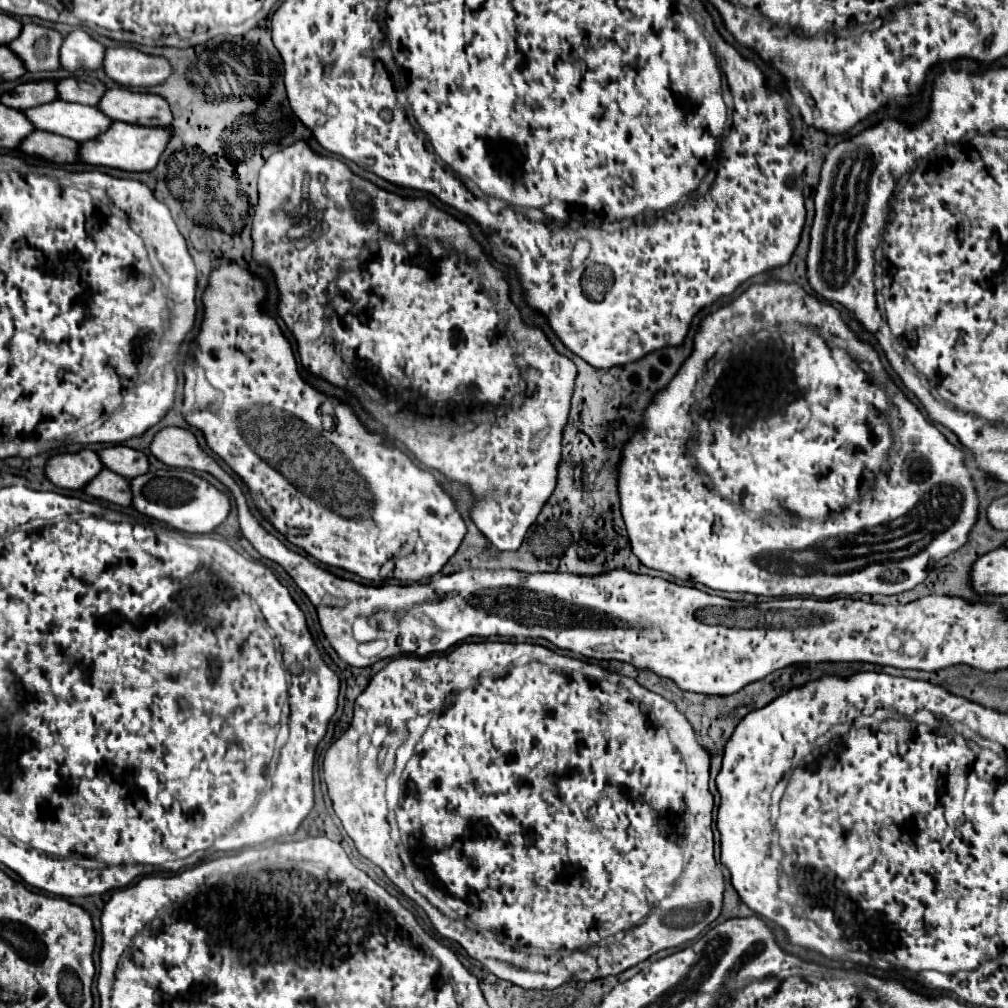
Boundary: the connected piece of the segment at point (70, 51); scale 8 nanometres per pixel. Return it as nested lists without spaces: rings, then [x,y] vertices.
[[[82,29],[70,31],[62,39],[60,47],[60,67],[74,73],[80,69],[94,71],[102,65],[104,59],[104,47],[94,41],[90,35],[86,35]]]

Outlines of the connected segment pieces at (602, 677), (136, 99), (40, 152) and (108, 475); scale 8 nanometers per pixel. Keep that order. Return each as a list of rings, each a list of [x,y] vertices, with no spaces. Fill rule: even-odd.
[[[482,641],[482,643],[462,643],[462,645],[458,645],[458,647],[456,647],[456,649],[454,649],[454,651],[452,651],[452,653],[448,653],[448,655],[432,655],[432,657],[400,657],[400,659],[392,659],[392,661],[390,661],[390,663],[388,663],[388,665],[386,665],[386,667],[384,667],[384,669],[382,669],[382,671],[378,671],[378,673],[376,673],[376,675],[372,675],[372,677],[370,677],[370,681],[368,681],[368,685],[366,685],[366,689],[364,689],[364,691],[362,691],[362,693],[360,693],[360,695],[358,695],[358,697],[356,697],[356,701],[354,701],[354,717],[352,717],[352,721],[350,721],[350,727],[348,727],[348,729],[346,729],[346,731],[344,731],[344,733],[342,733],[342,735],[340,735],[340,737],[338,737],[338,739],[336,739],[336,741],[334,741],[334,743],[332,743],[332,745],[330,745],[330,747],[328,747],[328,751],[326,751],[326,757],[324,757],[324,781],[326,781],[326,785],[328,785],[328,795],[330,795],[330,799],[332,799],[332,805],[334,805],[334,813],[336,813],[336,815],[338,815],[338,819],[340,819],[340,821],[342,821],[342,827],[344,827],[344,829],[346,829],[346,833],[348,833],[348,837],[350,837],[350,839],[352,839],[352,841],[354,841],[354,845],[356,845],[356,849],[358,849],[358,853],[360,853],[360,855],[362,855],[362,857],[366,857],[366,859],[368,859],[368,861],[372,861],[372,863],[376,863],[376,865],[378,865],[378,867],[380,867],[380,869],[382,869],[382,871],[384,871],[384,873],[386,873],[386,877],[388,877],[388,879],[390,879],[390,881],[392,881],[392,883],[396,883],[396,885],[398,885],[398,889],[402,889],[402,893],[404,893],[404,895],[406,895],[406,897],[412,897],[412,895],[420,895],[420,893],[416,893],[416,891],[414,891],[414,889],[412,889],[412,886],[413,886],[413,885],[417,885],[417,884],[416,884],[416,883],[415,883],[415,882],[414,882],[414,880],[415,880],[415,879],[416,879],[416,878],[421,878],[421,877],[422,877],[422,878],[423,878],[423,879],[424,879],[424,881],[425,881],[425,882],[428,882],[428,884],[430,884],[430,885],[431,885],[431,886],[433,886],[433,887],[434,887],[434,889],[435,889],[435,890],[434,890],[434,892],[432,892],[432,895],[435,895],[435,896],[436,896],[436,899],[432,899],[432,900],[436,900],[436,901],[437,901],[437,902],[436,902],[436,903],[437,903],[437,905],[436,905],[436,906],[434,906],[434,907],[435,907],[435,908],[437,908],[437,909],[438,909],[438,910],[439,910],[439,911],[436,911],[436,909],[434,909],[434,911],[432,911],[432,913],[428,913],[428,919],[430,919],[430,921],[432,921],[432,925],[434,925],[434,929],[436,929],[436,931],[438,931],[438,933],[440,933],[440,935],[442,935],[442,937],[446,937],[446,939],[452,939],[452,941],[456,941],[456,943],[460,943],[460,945],[462,945],[462,947],[464,947],[464,951],[466,951],[466,953],[468,953],[468,955],[470,955],[470,957],[472,957],[472,959],[476,959],[476,961],[482,961],[482,963],[488,963],[488,961],[490,961],[490,959],[494,959],[494,961],[502,961],[502,963],[508,963],[508,965],[512,965],[512,961],[516,961],[516,963],[518,963],[518,961],[542,961],[542,971],[530,971],[530,969],[524,969],[524,967],[518,967],[518,965],[512,965],[512,967],[510,967],[510,969],[504,969],[504,971],[506,971],[506,973],[510,973],[510,971],[512,971],[512,973],[510,973],[510,975],[502,975],[502,969],[490,969],[490,971],[492,971],[492,973],[494,973],[494,975],[496,975],[496,977],[500,977],[500,979],[504,979],[504,981],[510,981],[510,983],[512,983],[512,985],[518,985],[518,987],[524,987],[524,989],[556,989],[556,987],[560,987],[560,985],[564,985],[564,983],[568,983],[568,981],[572,981],[572,979],[574,979],[574,981],[594,981],[594,979],[602,979],[602,977],[608,977],[608,975],[620,975],[620,973],[622,973],[622,971],[626,971],[626,969],[630,969],[630,967],[634,967],[634,965],[638,965],[638,963],[642,963],[642,961],[646,961],[646,959],[648,959],[648,957],[650,957],[650,955],[654,955],[654,953],[658,953],[658,951],[662,951],[662,949],[668,949],[668,947],[678,947],[678,945],[682,945],[682,943],[686,943],[686,941],[692,941],[692,939],[696,939],[696,937],[698,937],[698,935],[700,935],[700,933],[702,933],[702,931],[704,931],[704,929],[706,929],[706,927],[708,927],[708,925],[710,925],[710,923],[714,923],[714,921],[716,921],[716,919],[718,919],[718,915],[720,915],[720,911],[722,911],[722,895],[724,895],[724,877],[722,877],[722,871],[720,871],[720,867],[718,867],[718,865],[716,865],[716,859],[714,859],[714,841],[712,841],[712,827],[710,827],[710,825],[712,825],[712,809],[714,809],[714,797],[712,797],[712,793],[710,793],[710,789],[708,789],[708,777],[710,777],[710,757],[708,757],[708,751],[706,751],[706,749],[704,749],[704,747],[702,747],[702,745],[700,745],[700,743],[698,743],[698,741],[696,741],[696,733],[694,733],[694,729],[692,729],[692,725],[690,725],[690,723],[688,723],[688,719],[686,719],[686,717],[682,717],[682,715],[684,715],[684,713],[680,713],[680,711],[678,711],[678,709],[676,709],[676,705],[674,705],[674,703],[672,703],[672,701],[666,701],[666,699],[664,699],[664,697],[660,697],[660,695],[656,695],[656,693],[652,693],[652,691],[648,691],[648,689],[644,689],[644,687],[642,687],[642,685],[638,685],[638,683],[636,683],[636,681],[634,681],[634,679],[632,679],[632,677],[626,677],[626,675],[618,675],[618,673],[612,673],[612,671],[608,671],[608,669],[604,669],[604,667],[600,667],[600,665],[594,665],[594,663],[586,663],[586,661],[580,661],[580,659],[572,659],[572,657],[566,657],[566,655],[558,655],[558,653],[554,653],[554,651],[550,651],[550,649],[548,649],[548,647],[542,647],[542,645],[532,645],[532,643],[502,643],[502,641],[496,641],[496,643],[494,643],[494,641]],[[442,705],[446,705],[446,709],[444,709],[444,711],[442,711],[442,712],[440,712],[440,711],[438,711],[438,710],[437,710],[437,709],[438,709],[438,708],[440,708],[440,707],[442,707]],[[424,715],[430,715],[430,725],[428,725],[428,729],[426,729],[426,733],[424,733],[424,735],[422,735],[422,737],[420,737],[420,741],[418,741],[418,749],[416,749],[416,759],[410,759],[410,761],[408,761],[408,765],[406,765],[406,769],[404,769],[404,773],[402,773],[402,781],[404,781],[404,785],[406,785],[406,795],[404,795],[404,799],[402,799],[402,803],[400,803],[400,805],[398,805],[398,807],[396,807],[396,809],[394,809],[394,813],[396,813],[396,823],[398,823],[398,827],[400,827],[400,829],[399,829],[399,833],[394,833],[394,830],[393,830],[393,829],[392,829],[392,827],[391,827],[391,825],[390,825],[390,824],[389,824],[389,823],[388,823],[388,821],[386,821],[386,813],[388,813],[388,809],[386,809],[386,802],[387,802],[387,800],[386,800],[386,792],[385,792],[385,791],[386,791],[386,789],[387,789],[387,779],[388,779],[388,774],[389,774],[389,773],[390,773],[390,772],[392,772],[392,770],[393,770],[393,768],[394,768],[394,763],[395,763],[395,757],[396,757],[396,756],[395,756],[395,754],[396,754],[396,750],[397,750],[397,749],[398,749],[398,745],[400,745],[400,743],[403,743],[403,742],[404,742],[404,740],[405,740],[405,739],[406,739],[406,737],[408,737],[408,730],[407,730],[407,727],[406,727],[406,723],[408,723],[408,721],[410,721],[410,719],[414,719],[414,717],[420,717],[420,716],[424,716]],[[376,727],[388,727],[388,731],[390,731],[390,735],[388,735],[388,751],[386,751],[386,761],[384,761],[384,763],[380,763],[380,761],[376,761],[376,755],[372,755],[372,750],[379,750],[379,753],[380,753],[380,745],[374,745],[374,741],[372,741],[372,735],[374,735],[374,729],[376,729]],[[682,813],[684,813],[684,823],[688,823],[688,833],[686,833],[686,829],[684,829],[684,827],[680,827],[680,825],[676,825],[676,821],[678,821],[678,819],[676,819],[676,817],[680,817],[680,815],[682,815]],[[400,831],[402,831],[402,833],[406,833],[406,835],[408,835],[408,837],[410,837],[410,850],[409,850],[409,848],[408,848],[408,846],[405,846],[405,845],[404,845],[404,843],[403,843],[403,840],[402,840],[402,836],[401,836],[401,833],[400,833]],[[684,839],[688,839],[688,845],[692,845],[692,849],[690,849],[690,851],[692,851],[692,859],[690,859],[690,857],[688,857],[688,855],[686,855],[686,853],[688,853],[688,851],[686,851],[686,847],[684,847]],[[512,945],[516,945],[516,947],[524,947],[524,949],[528,949],[528,947],[530,947],[530,949],[529,949],[529,950],[528,950],[528,951],[529,951],[529,952],[530,952],[530,953],[532,953],[532,952],[534,952],[534,953],[539,953],[539,952],[540,952],[540,951],[541,951],[541,949],[552,949],[552,951],[558,951],[558,949],[568,949],[568,951],[570,951],[570,953],[568,953],[568,955],[564,955],[564,957],[548,957],[548,959],[544,959],[544,957],[536,957],[536,955],[528,955],[528,953],[524,953],[524,951],[520,951],[520,949],[516,949],[516,947],[512,947]]]
[[[124,87],[108,89],[98,103],[112,121],[142,125],[142,127],[168,127],[172,113],[168,103],[150,93],[134,93]]]
[[[32,131],[32,135],[18,145],[18,151],[50,163],[74,163],[78,155],[78,143],[46,131]]]
[[[100,471],[100,475],[96,479],[92,479],[92,483],[88,483],[88,487],[84,487],[84,493],[102,501],[110,501],[116,505],[130,505],[132,495],[128,489],[128,481],[120,475],[116,475],[114,471]]]

